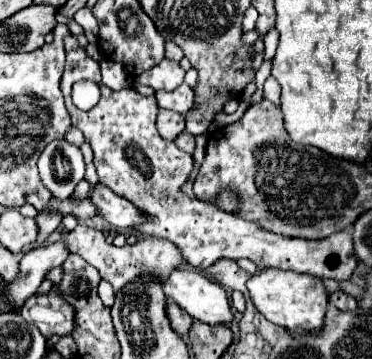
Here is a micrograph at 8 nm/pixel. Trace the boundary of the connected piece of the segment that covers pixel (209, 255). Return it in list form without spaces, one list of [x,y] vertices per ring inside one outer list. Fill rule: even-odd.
[[[74,35],[66,37],[66,67],[64,67],[64,75],[62,75],[62,93],[66,99],[66,109],[72,117],[72,125],[78,127],[84,133],[84,139],[92,145],[94,149],[94,165],[98,171],[98,177],[102,183],[106,183],[108,187],[112,187],[112,191],[122,197],[126,197],[132,201],[136,207],[142,209],[144,213],[144,223],[136,225],[134,231],[142,233],[142,235],[150,235],[150,237],[162,237],[172,241],[180,251],[182,257],[196,269],[208,269],[212,263],[220,261],[220,259],[240,259],[246,257],[250,261],[254,261],[260,269],[286,269],[286,271],[294,271],[294,273],[310,273],[314,277],[334,277],[338,281],[346,281],[352,271],[356,269],[356,255],[354,255],[354,247],[352,247],[352,235],[348,229],[334,233],[326,239],[300,239],[300,237],[282,237],[276,233],[270,233],[266,229],[260,229],[256,223],[244,221],[236,215],[230,215],[226,211],[220,211],[214,204],[204,201],[192,199],[188,195],[182,193],[182,185],[186,183],[190,171],[192,171],[192,157],[182,151],[180,147],[176,147],[174,141],[164,141],[160,137],[160,133],[156,131],[156,115],[158,115],[158,105],[154,97],[146,97],[140,95],[134,87],[126,87],[120,91],[112,91],[106,85],[100,83],[100,65],[88,57],[88,53],[78,45]],[[78,79],[94,79],[100,85],[102,97],[96,105],[96,109],[90,111],[80,111],[74,107],[72,97],[70,97],[70,89]]]

